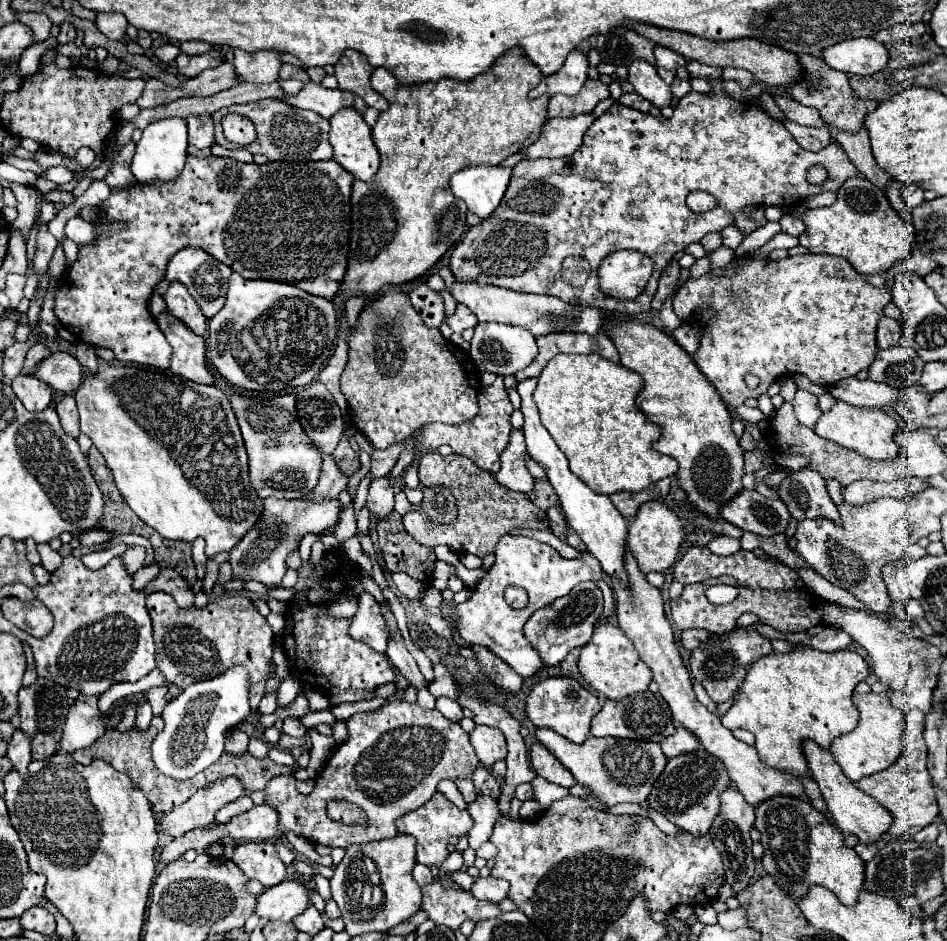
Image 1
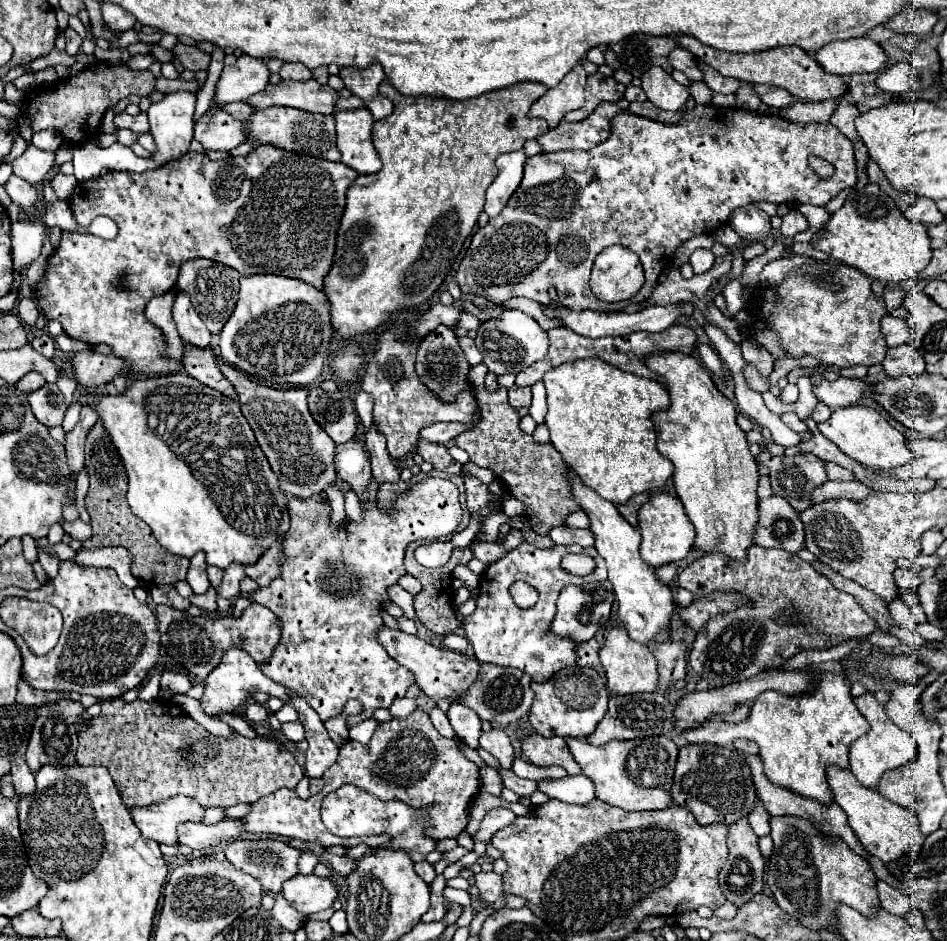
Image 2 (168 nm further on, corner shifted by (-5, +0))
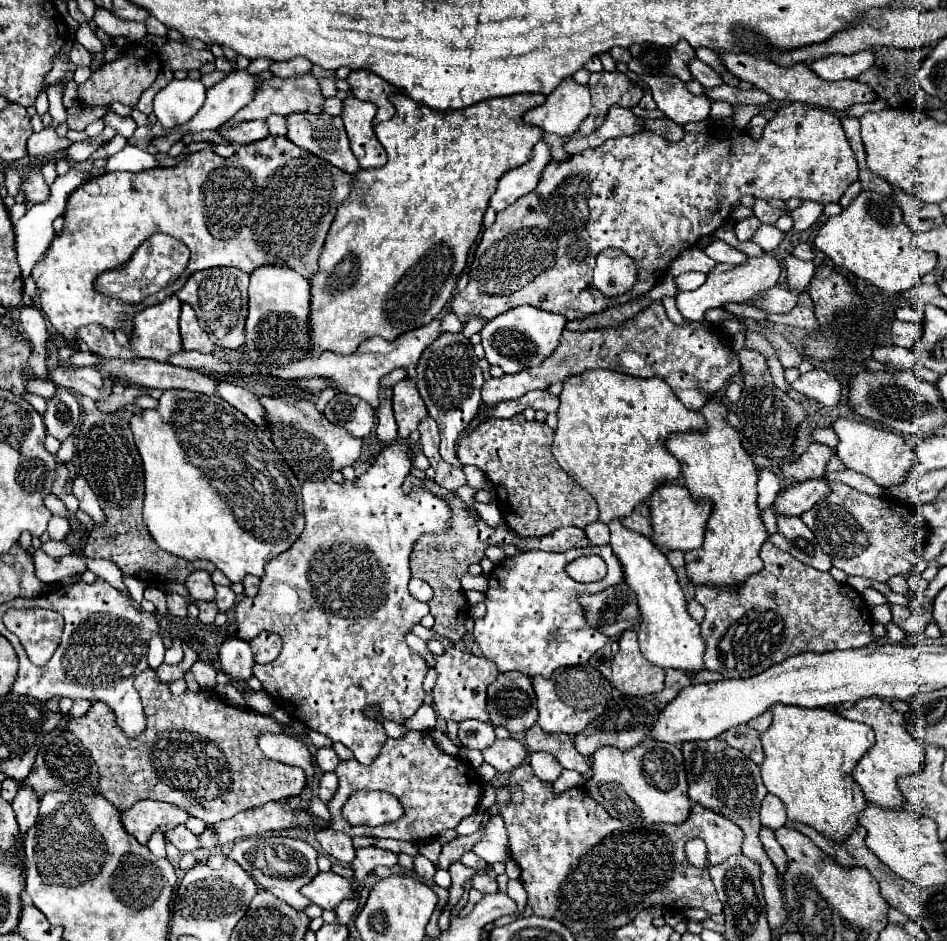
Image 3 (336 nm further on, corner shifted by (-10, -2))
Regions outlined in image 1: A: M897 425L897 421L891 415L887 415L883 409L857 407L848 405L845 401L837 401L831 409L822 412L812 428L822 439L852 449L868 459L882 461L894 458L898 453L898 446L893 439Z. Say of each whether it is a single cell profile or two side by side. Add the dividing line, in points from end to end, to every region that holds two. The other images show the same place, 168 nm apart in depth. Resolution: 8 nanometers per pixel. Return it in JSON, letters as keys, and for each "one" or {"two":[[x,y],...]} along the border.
{"A":"one"}

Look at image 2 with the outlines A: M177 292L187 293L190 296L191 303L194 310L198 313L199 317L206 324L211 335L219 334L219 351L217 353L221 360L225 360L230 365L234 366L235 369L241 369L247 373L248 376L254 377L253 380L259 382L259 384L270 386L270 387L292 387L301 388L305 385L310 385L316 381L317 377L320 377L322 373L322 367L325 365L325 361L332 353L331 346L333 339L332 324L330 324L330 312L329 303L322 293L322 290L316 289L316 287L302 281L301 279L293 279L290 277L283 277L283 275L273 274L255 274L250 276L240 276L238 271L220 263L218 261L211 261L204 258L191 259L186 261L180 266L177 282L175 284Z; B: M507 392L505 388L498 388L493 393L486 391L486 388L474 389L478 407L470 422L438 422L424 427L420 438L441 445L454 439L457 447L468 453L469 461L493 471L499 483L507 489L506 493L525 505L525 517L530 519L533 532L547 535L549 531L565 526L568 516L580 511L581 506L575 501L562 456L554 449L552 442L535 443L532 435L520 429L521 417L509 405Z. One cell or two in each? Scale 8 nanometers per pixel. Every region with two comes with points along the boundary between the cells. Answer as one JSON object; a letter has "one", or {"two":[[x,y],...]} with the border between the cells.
{"A":{"two":[[240,276],[238,278],[238,297],[235,306],[219,334]]},"B":{"two":[[479,407],[479,420],[471,428],[460,433],[455,439]]}}

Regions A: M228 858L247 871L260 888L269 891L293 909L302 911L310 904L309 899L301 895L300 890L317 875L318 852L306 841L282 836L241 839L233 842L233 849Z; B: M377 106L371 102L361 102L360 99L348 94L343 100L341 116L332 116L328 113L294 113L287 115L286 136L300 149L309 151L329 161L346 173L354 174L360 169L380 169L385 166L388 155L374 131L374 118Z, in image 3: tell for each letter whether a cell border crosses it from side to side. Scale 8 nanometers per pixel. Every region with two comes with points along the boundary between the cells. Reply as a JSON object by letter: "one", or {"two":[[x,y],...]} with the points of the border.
{"A":"one","B":{"two":[[340,116],[339,118],[344,126],[352,154],[360,168]]}}

